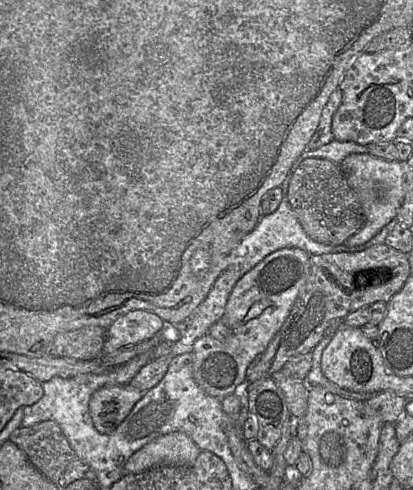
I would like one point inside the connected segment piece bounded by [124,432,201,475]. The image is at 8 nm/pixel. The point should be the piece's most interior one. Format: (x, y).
(173, 449)

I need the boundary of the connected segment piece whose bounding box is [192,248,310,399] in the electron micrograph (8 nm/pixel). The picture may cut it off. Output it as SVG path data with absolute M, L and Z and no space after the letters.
M282 248L266 256L239 279L221 319L229 328L236 328L234 333L224 342L206 334L193 345L193 376L206 394L222 399L242 391L247 383L247 369L266 350L289 316L309 270L310 254L299 248Z

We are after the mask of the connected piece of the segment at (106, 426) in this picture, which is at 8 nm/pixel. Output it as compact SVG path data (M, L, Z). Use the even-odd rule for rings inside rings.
M130 384L107 385L96 390L89 401L94 427L101 434L112 433L127 418L143 394Z

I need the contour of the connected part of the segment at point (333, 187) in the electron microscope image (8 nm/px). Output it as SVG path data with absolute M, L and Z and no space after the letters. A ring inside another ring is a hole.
M320 158L305 159L295 171L287 192L290 206L303 230L312 240L326 245L343 245L357 233L365 223L364 211L358 195L349 186L340 168L329 160Z

